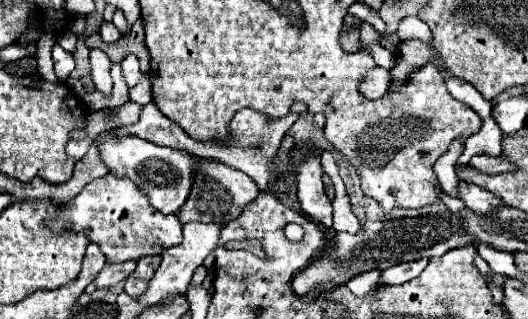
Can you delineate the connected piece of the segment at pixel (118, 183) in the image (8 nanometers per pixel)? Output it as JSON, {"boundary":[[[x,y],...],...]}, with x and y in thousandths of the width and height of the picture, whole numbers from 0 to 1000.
{"boundary":[[[208,542],[167,574],[140,630],[117,643],[102,687],[87,680],[83,705],[106,737],[121,724],[163,737],[170,762],[182,762],[193,781],[201,824],[261,818],[277,799],[307,799],[314,774],[345,762],[345,705],[333,674],[307,674],[246,561],[223,561]]]}

